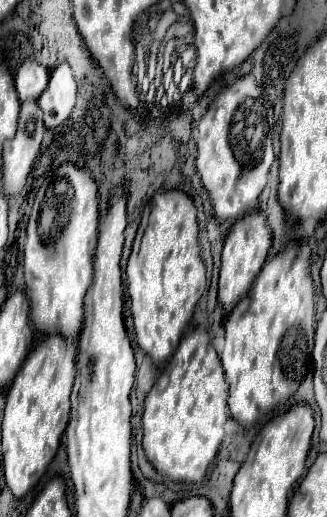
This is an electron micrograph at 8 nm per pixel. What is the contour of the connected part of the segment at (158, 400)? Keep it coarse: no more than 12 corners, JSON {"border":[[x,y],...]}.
{"border":[[203,328],[151,390],[143,450],[175,482],[201,480],[225,436],[227,382]]}

